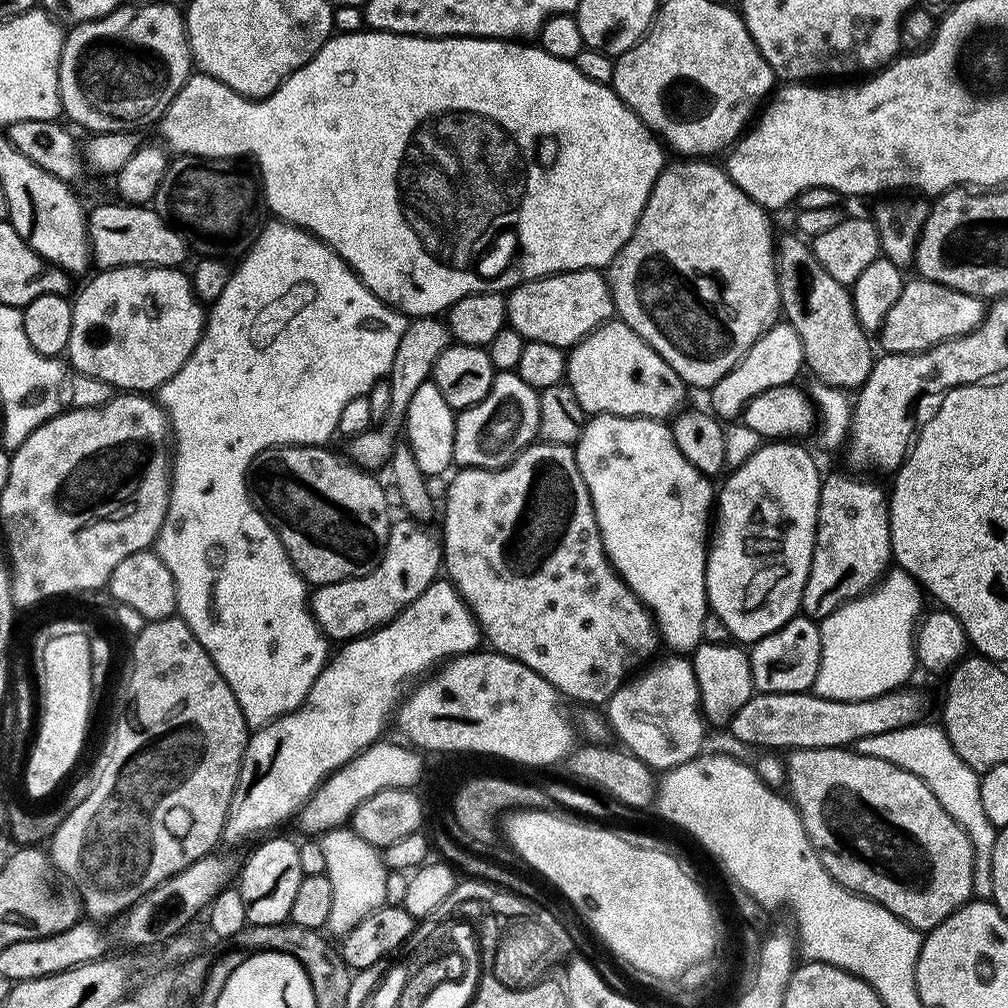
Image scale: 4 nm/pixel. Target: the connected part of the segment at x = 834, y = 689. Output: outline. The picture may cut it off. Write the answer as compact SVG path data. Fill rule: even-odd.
M892 570L872 591L823 620L820 624L822 662L815 695L824 700L854 703L903 689L912 671L918 668L916 634L924 600L925 593L914 577Z

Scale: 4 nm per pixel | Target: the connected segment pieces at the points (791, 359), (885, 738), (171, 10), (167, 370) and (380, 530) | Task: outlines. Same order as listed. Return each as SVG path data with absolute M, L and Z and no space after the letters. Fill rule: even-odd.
M778 322L765 336L760 339L752 349L746 354L746 358L718 386L710 390L712 396L711 411L715 413L721 421L739 421L748 404L758 398L758 394L766 394L766 390L775 388L786 388L797 383L800 371L805 371L804 351L802 350L802 338L793 330L791 324Z
M924 726L904 728L899 732L888 732L881 736L872 736L859 741L858 751L861 756L878 758L914 774L942 802L944 809L966 830L976 847L976 890L975 895L981 901L992 900L992 855L998 830L986 818L982 810L982 790L980 789L981 773L975 772L970 765L954 750L948 733L943 727L924 728Z
M144 4L141 8L123 6L101 20L77 23L72 29L73 32L67 33L61 54L61 102L63 115L85 128L88 134L132 132L147 120L159 121L194 75L186 16L172 4Z
M110 268L101 271L72 304L74 330L66 353L81 376L96 378L128 394L152 394L190 362L206 327L206 308L193 288L193 277L178 268Z
M289 446L287 448L271 448L270 451L264 452L252 464L252 469L248 471L248 492L252 496L252 501L256 504L257 510L263 514L270 522L270 526L278 534L278 538L282 542L282 546L286 550L286 554L291 558L292 565L295 566L297 572L304 577L305 581L312 586L323 586L325 584L337 584L338 582L346 582L347 580L357 580L358 578L366 578L370 574L374 574L374 570L384 560L384 551L388 545L388 539L392 533L394 523L394 515L388 509L388 496L384 493L384 488L375 480L371 471L365 470L359 464L351 459L343 460L340 456L328 452L327 447L317 446L315 448L306 448L303 446Z

